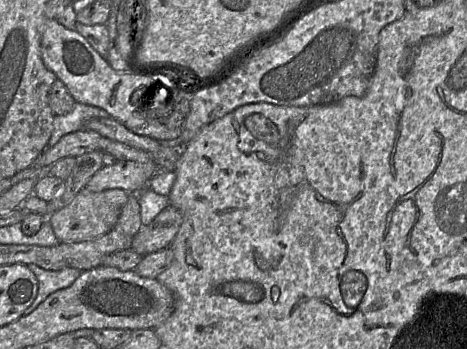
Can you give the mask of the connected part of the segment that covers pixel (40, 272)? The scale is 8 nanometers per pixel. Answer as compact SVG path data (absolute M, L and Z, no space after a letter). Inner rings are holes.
M30 264L28 267L38 280L38 293L24 315L35 310L50 294L72 285L82 273L82 270L73 267L61 270L46 270L35 264Z

